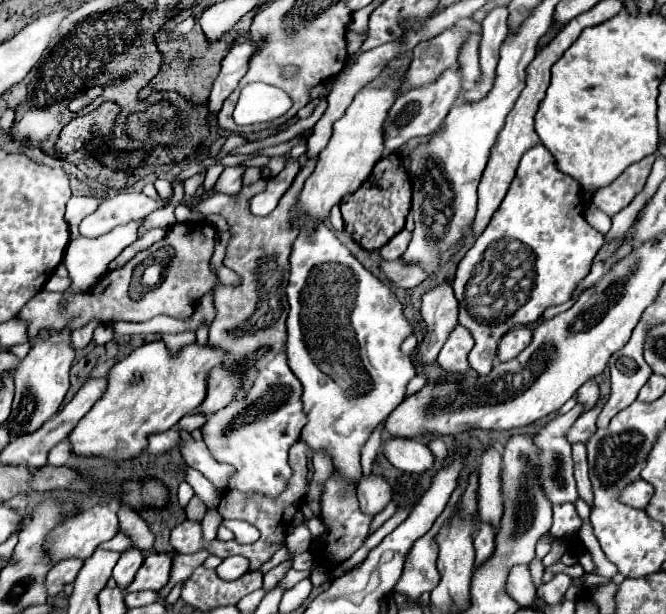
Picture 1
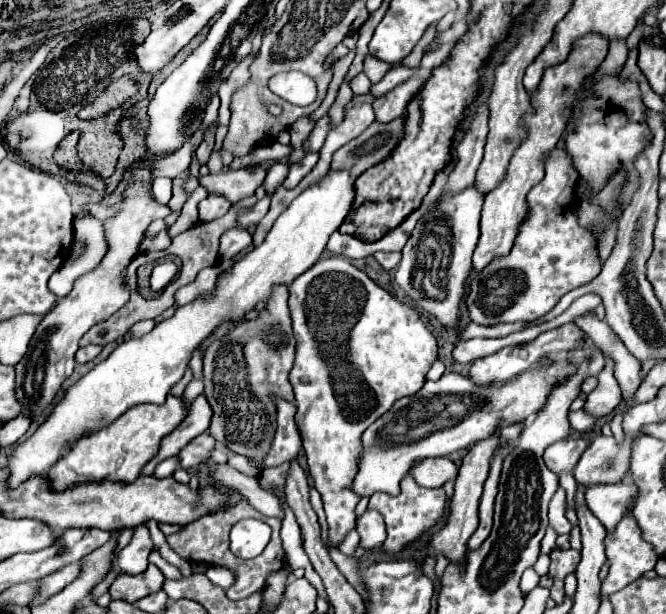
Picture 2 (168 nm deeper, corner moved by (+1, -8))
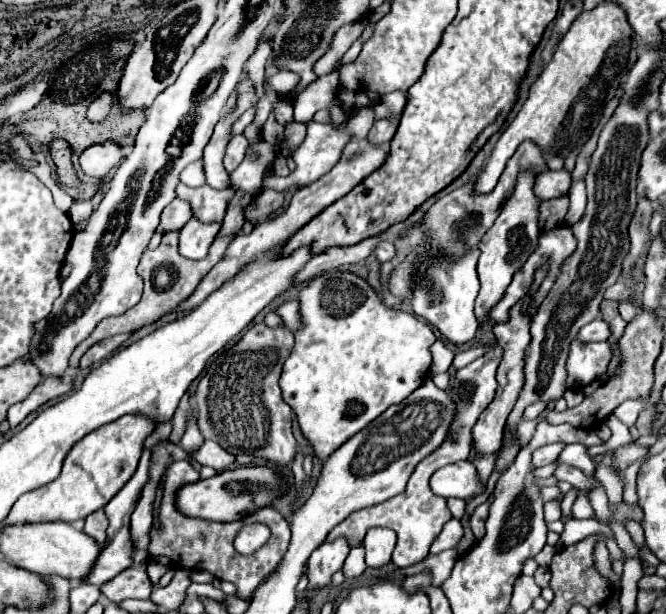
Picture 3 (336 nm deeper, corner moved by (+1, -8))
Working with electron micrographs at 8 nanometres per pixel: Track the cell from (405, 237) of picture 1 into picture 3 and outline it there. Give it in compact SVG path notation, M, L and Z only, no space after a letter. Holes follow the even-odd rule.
M382 242L382 244L378 244L374 248L374 254L376 254L376 258L380 262L386 262L386 260L390 260L396 254L396 250L394 250L394 244L392 242Z

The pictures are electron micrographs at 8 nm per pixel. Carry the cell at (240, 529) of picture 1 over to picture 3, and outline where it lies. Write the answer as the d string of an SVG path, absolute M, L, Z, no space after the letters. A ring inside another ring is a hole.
M252 524L252 526L244 526L236 540L234 540L234 548L240 554L252 554L256 552L262 544L266 544L266 540L270 538L270 530L264 524Z

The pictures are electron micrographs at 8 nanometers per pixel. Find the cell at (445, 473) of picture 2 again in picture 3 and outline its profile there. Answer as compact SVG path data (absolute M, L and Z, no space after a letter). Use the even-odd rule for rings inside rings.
M470 460L448 464L440 470L436 470L430 478L430 488L434 494L444 498L472 498L482 492L486 492L486 486L480 482L478 472Z

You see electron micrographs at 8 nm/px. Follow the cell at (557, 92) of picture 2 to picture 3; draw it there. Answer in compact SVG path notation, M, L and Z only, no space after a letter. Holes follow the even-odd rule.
M520 174L514 194L508 198L508 202L502 206L494 226L486 232L480 244L480 260L478 260L478 278L480 278L480 294L476 298L474 314L480 324L490 320L490 308L502 300L512 276L522 268L522 264L528 260L528 256L538 246L538 208L540 200L534 196L534 174Z

